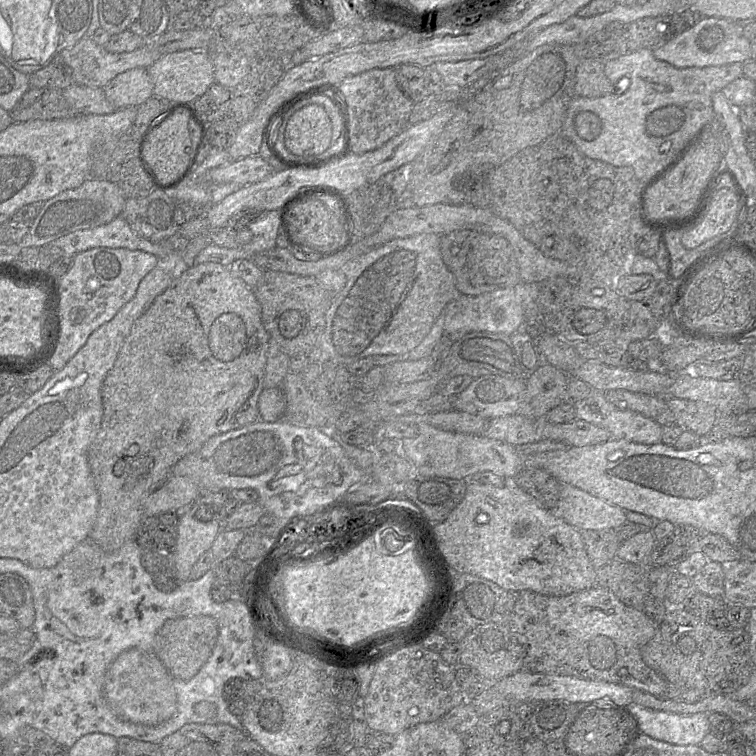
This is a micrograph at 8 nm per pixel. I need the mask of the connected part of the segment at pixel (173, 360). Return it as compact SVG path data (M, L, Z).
M214 262L194 264L184 271L164 292L157 296L148 310L134 322L113 367L102 384L103 416L101 427L87 452L88 464L99 497L97 516L88 536L89 540L108 553L117 551L128 541L135 541L135 534L143 517L142 500L154 486L171 474L172 467L180 459L199 450L215 435L261 420L258 399L264 389L269 346L270 335L262 321L261 305L256 299L252 288L234 275L229 266Z

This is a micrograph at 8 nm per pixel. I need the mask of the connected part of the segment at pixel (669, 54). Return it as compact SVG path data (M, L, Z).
M699 16L699 20L691 28L675 34L666 43L654 49L653 55L677 68L744 64L752 60L751 46L743 34L740 22L703 16Z

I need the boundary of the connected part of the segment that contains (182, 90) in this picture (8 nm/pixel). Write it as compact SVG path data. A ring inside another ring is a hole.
M181 50L162 55L147 68L154 96L173 102L193 102L215 82L211 55L203 50Z

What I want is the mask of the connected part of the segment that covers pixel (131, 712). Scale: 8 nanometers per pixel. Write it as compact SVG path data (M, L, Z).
M131 648L122 652L109 667L104 693L114 712L136 724L159 725L170 719L177 710L177 695L173 677L154 652Z

